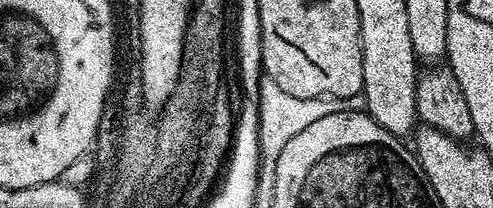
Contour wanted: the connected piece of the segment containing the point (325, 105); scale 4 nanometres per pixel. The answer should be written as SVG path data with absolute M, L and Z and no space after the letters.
M270 78L259 81L259 158L261 161L261 172L264 177L274 177L277 158L281 158L281 150L285 150L285 142L305 126L313 126L320 118L329 118L329 114L338 112L366 112L367 103L362 92L353 94L349 98L340 96L318 96L317 98L293 98L293 94L285 94L277 82Z

